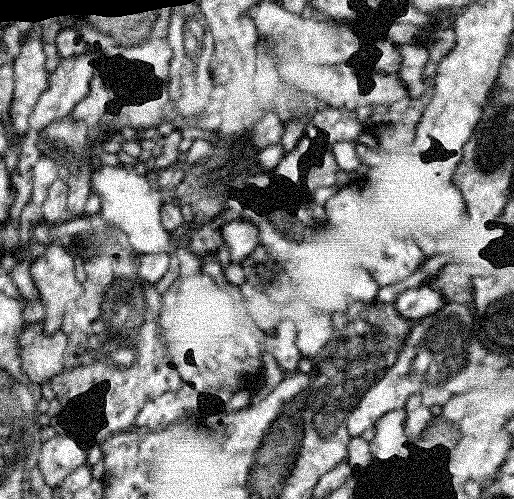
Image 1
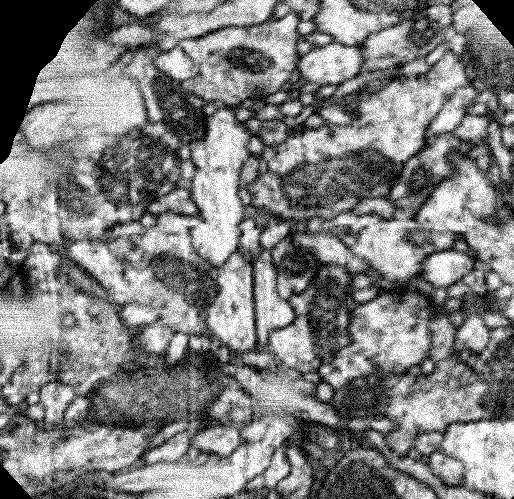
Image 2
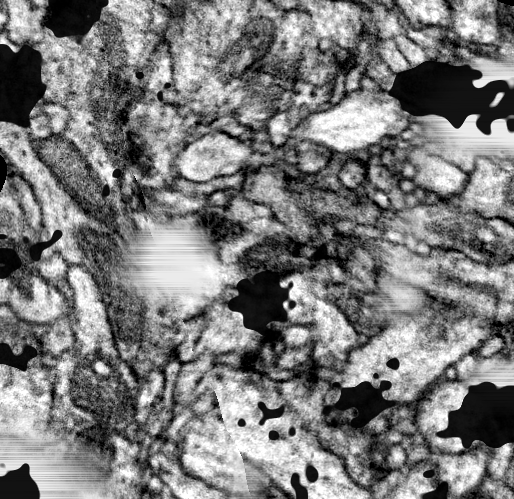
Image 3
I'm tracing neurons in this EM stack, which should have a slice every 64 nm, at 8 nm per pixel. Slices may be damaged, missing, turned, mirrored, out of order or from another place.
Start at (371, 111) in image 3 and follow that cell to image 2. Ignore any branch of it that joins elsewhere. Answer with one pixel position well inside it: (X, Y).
(219, 155)

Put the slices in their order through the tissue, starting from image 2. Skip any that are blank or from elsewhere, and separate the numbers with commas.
2, 1, 3

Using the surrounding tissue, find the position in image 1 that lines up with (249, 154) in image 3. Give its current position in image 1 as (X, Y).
(185, 274)

